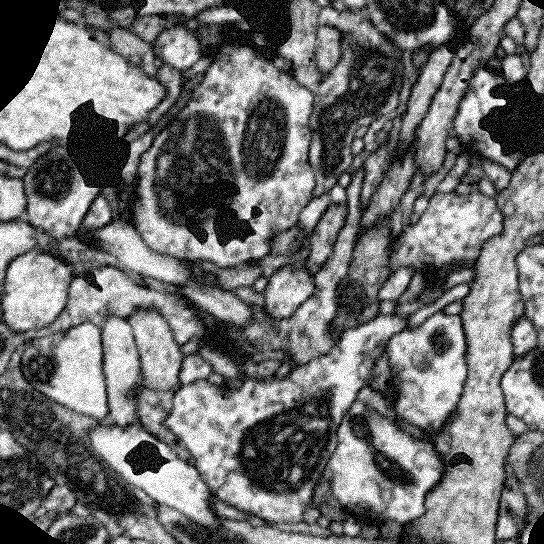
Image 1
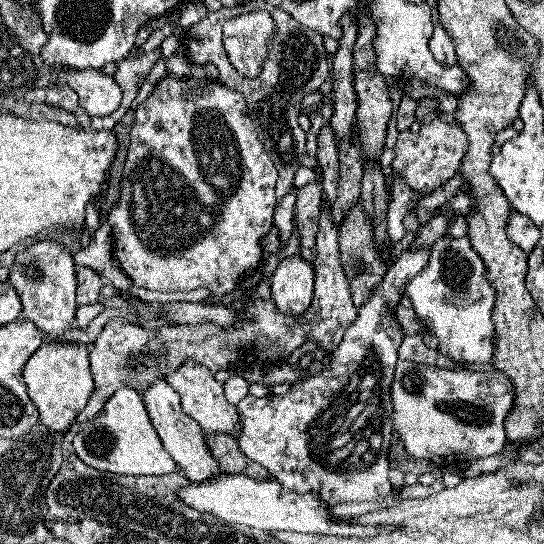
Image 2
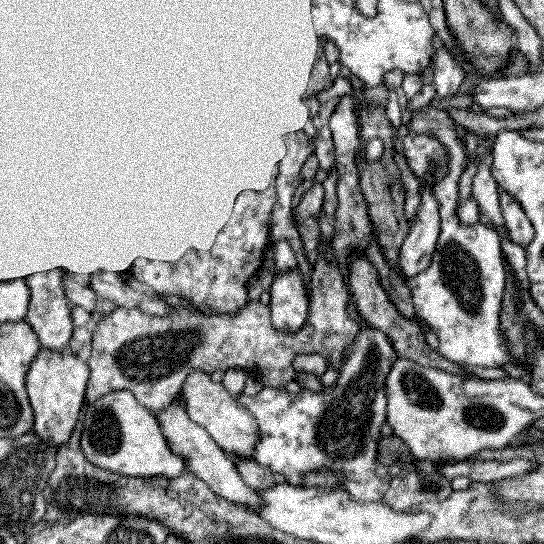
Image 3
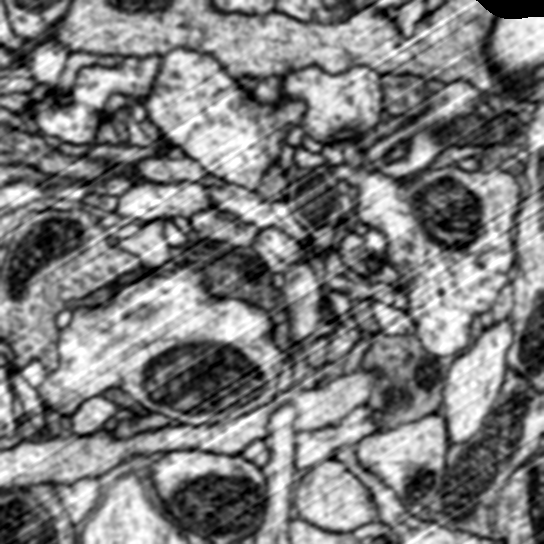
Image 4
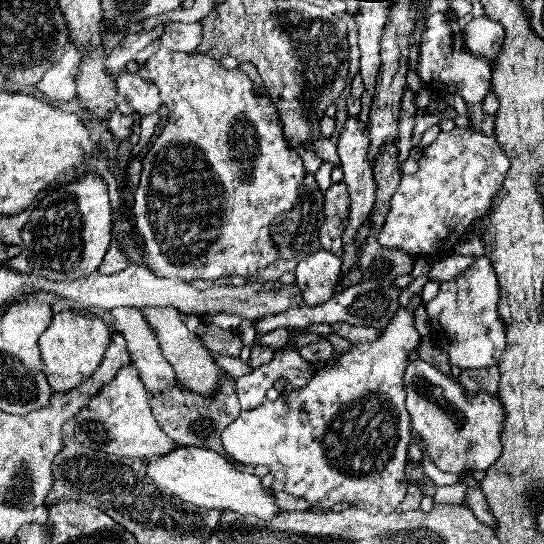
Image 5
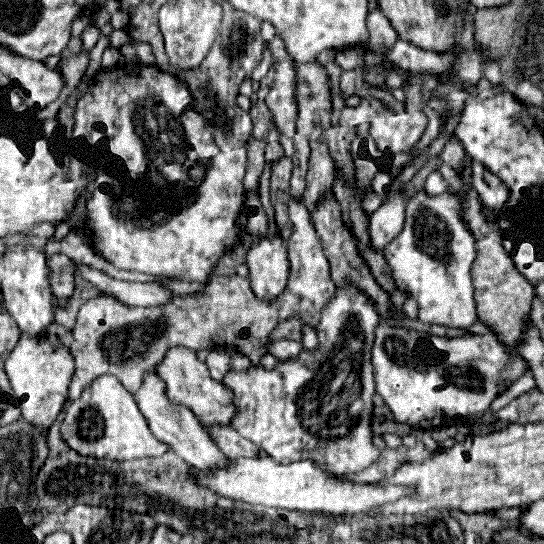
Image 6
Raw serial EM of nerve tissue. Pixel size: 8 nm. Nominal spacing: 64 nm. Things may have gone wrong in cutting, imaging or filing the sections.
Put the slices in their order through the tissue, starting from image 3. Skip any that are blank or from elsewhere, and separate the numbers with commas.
3, 6, 2, 1, 5, 4

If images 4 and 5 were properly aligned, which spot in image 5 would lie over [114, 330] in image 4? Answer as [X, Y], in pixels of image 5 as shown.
[227, 114]

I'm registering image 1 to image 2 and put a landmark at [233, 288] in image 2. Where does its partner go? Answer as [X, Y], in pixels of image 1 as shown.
[230, 272]

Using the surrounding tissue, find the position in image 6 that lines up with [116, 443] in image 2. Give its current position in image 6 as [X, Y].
[103, 429]

